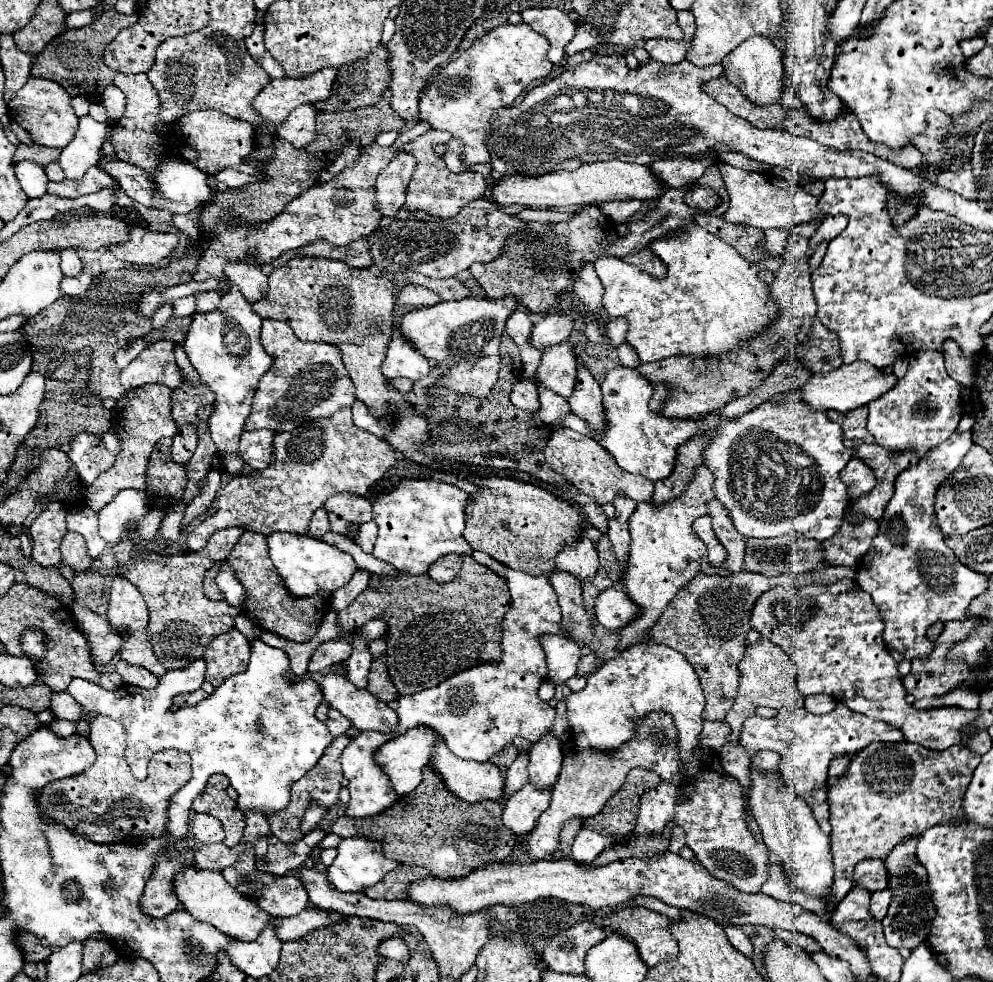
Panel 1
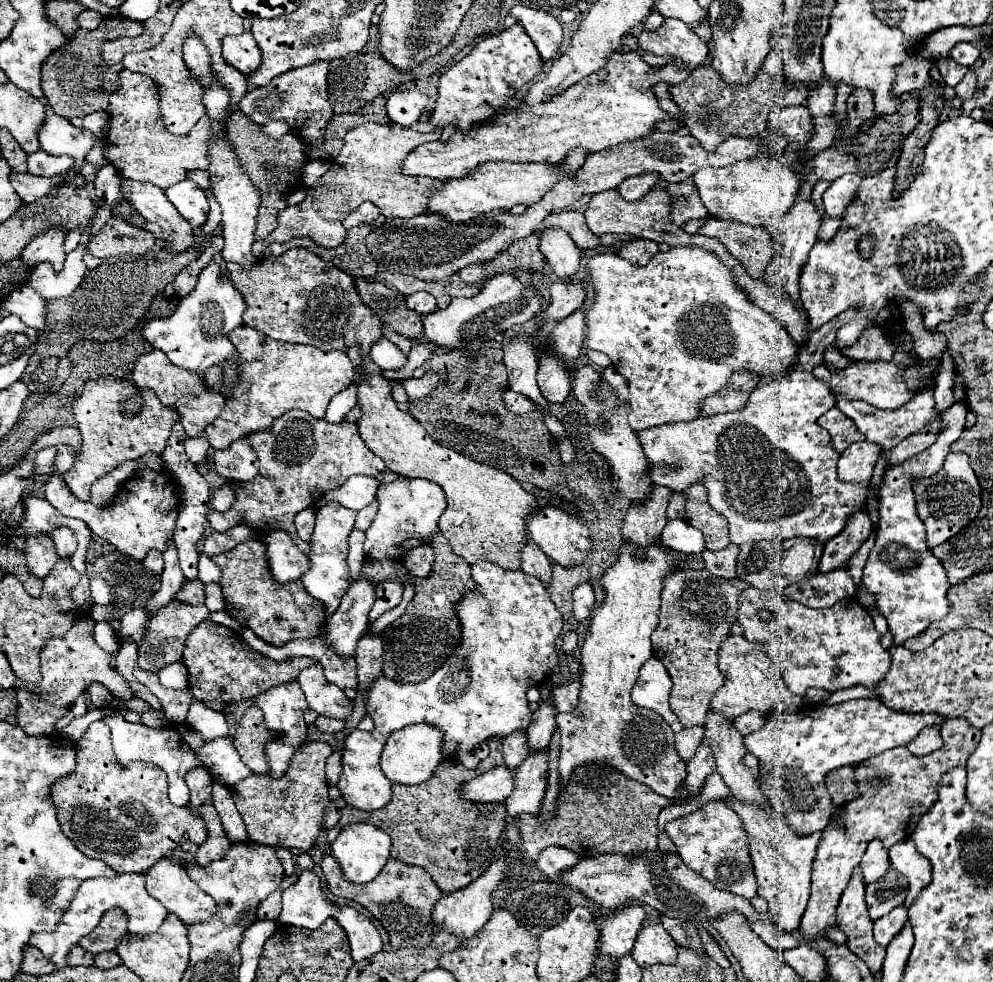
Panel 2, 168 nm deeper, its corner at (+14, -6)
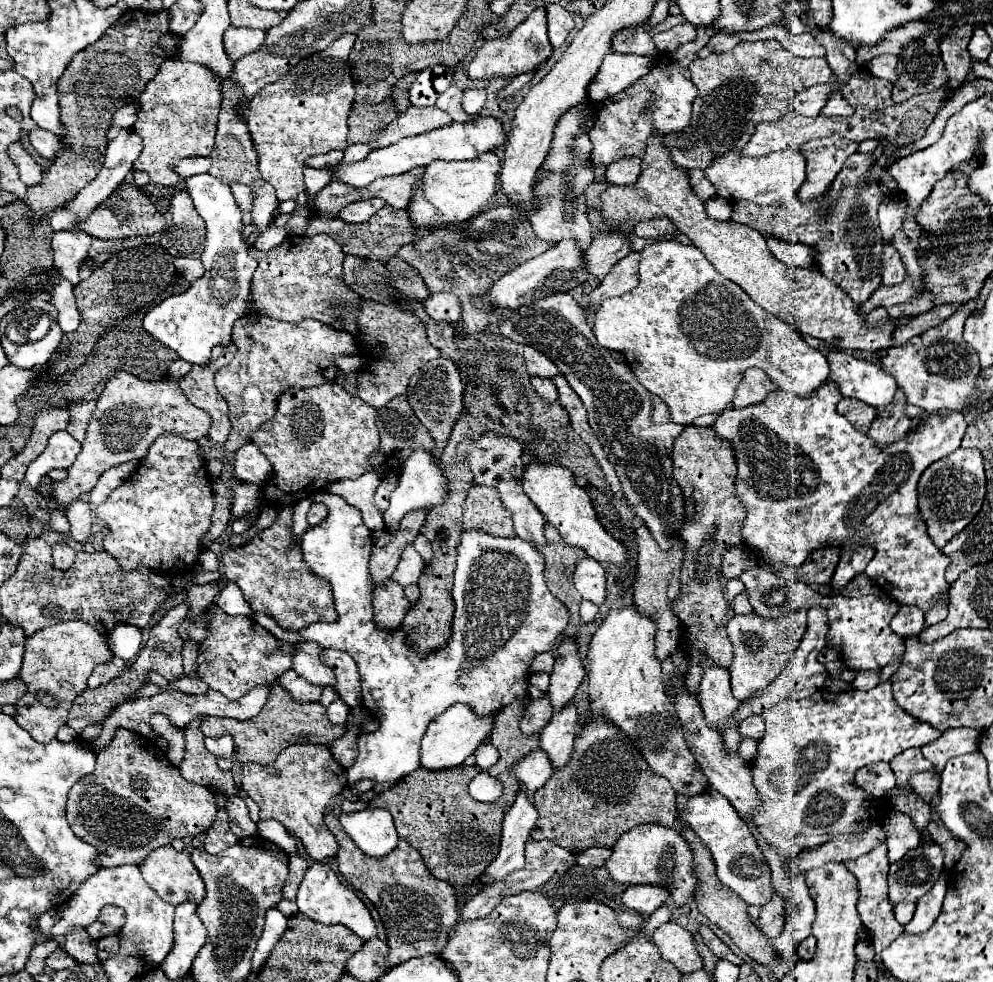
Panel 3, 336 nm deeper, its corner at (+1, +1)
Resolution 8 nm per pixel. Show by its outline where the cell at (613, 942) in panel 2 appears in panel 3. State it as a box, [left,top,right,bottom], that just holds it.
[621,886,669,916]

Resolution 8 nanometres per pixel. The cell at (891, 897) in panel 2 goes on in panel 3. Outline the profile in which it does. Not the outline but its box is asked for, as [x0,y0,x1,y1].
[889,844,943,904]

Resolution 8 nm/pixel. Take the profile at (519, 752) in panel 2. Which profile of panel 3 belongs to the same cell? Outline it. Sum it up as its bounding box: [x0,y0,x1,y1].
[521,692,553,734]

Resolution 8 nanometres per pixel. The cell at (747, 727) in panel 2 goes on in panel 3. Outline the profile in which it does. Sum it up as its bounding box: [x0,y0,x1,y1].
[739,714,765,740]

